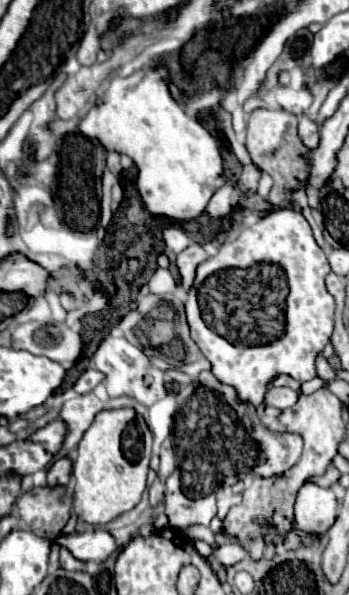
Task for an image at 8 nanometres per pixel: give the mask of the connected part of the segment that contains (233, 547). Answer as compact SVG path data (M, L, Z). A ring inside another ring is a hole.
M223 544L219 550L215 550L215 556L223 566L233 566L247 556L247 550L241 544Z

